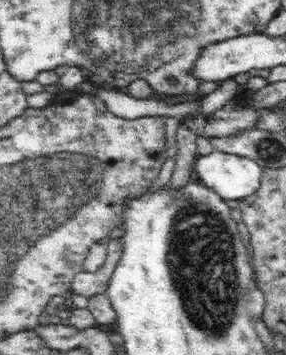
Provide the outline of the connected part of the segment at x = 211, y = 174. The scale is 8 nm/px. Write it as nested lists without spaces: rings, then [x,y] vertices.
[[[213,150],[194,160],[196,177],[225,200],[241,200],[260,185],[262,166],[252,158]]]

